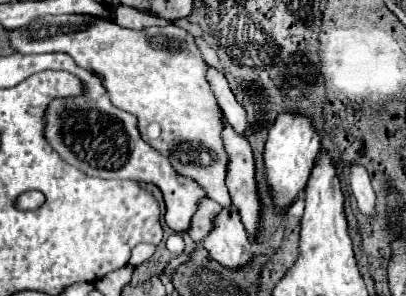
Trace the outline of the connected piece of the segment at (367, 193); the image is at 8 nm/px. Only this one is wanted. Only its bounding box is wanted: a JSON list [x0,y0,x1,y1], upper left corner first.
[351,165,377,217]

